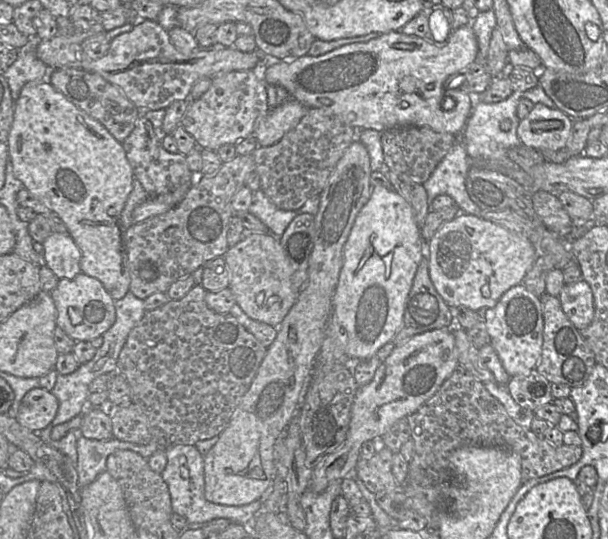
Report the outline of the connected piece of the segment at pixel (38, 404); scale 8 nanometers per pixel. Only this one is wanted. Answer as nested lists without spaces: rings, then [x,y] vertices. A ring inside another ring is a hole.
[[[34,388],[23,397],[16,419],[25,428],[40,431],[54,420],[58,407],[58,399],[51,391]]]

